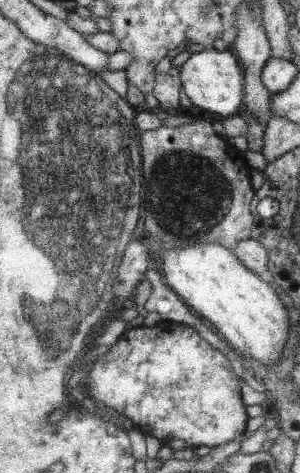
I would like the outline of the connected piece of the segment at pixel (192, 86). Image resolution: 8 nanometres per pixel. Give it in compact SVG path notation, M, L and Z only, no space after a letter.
M206 48L189 54L179 67L177 80L192 105L221 116L231 117L237 114L235 110L241 104L241 90L244 88L241 88L241 70L229 51Z

